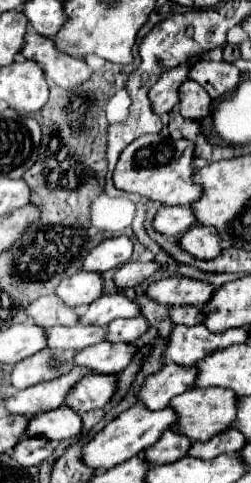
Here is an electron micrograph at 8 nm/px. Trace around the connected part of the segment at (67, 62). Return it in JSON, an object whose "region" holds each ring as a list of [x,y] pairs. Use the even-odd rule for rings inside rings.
{"region":[[[33,29],[27,31],[21,55],[25,55],[25,59],[37,61],[43,67],[47,79],[63,89],[73,89],[85,83],[93,73],[91,67],[85,63],[85,59],[75,59],[59,51],[49,37],[43,37]]]}

